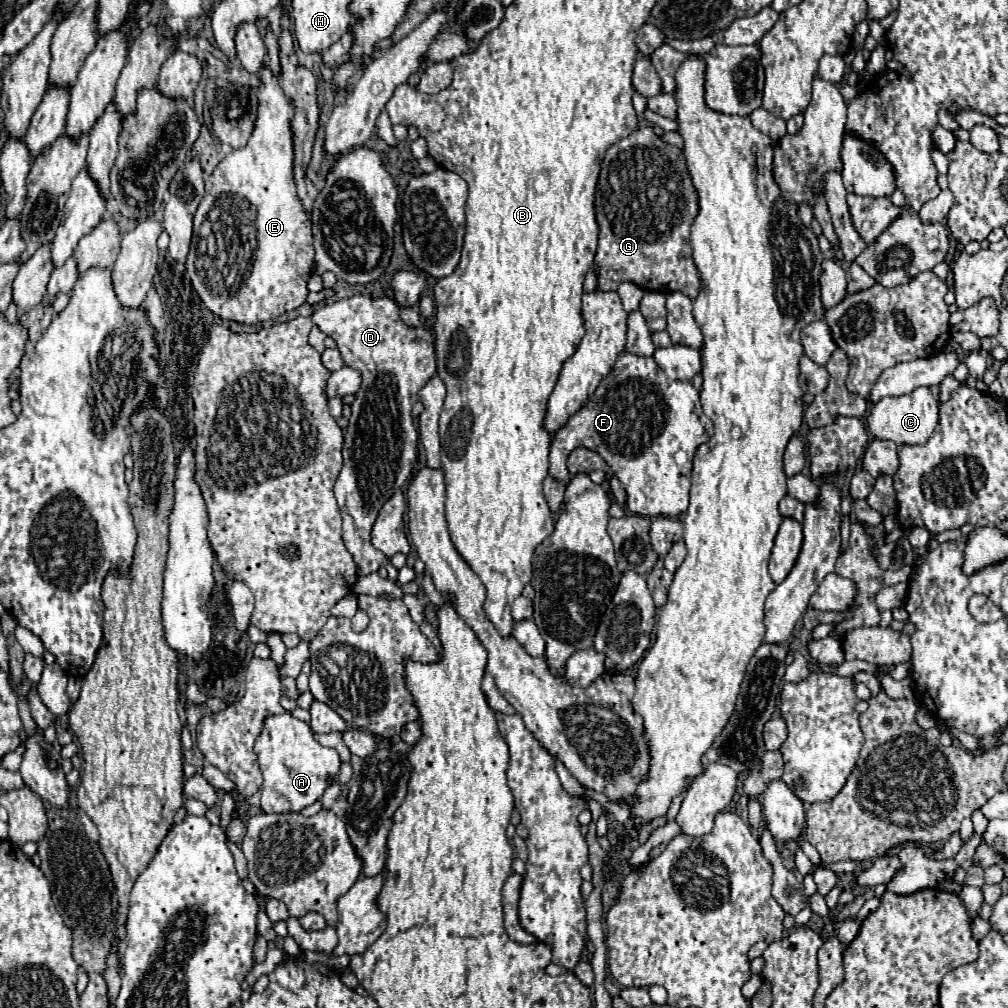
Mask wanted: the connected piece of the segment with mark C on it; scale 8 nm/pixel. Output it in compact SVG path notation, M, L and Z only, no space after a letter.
M916 388L904 396L886 396L872 404L866 418L868 432L880 440L892 440L898 446L902 444L924 444L938 424L938 400L930 394L928 388Z

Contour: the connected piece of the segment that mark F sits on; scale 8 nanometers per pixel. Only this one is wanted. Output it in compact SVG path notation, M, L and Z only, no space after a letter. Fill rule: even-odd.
M622 352L612 368L612 372L598 384L596 392L588 402L568 418L568 422L554 434L550 448L550 474L562 480L562 470L566 468L566 458L574 448L590 448L602 456L608 464L606 482L616 476L626 490L626 510L638 516L670 516L676 518L688 508L690 492L690 470L696 448L702 442L708 442L714 434L712 420L702 412L698 390L688 380L672 380L656 366L654 358L636 356ZM678 452L684 452L684 458L676 458Z

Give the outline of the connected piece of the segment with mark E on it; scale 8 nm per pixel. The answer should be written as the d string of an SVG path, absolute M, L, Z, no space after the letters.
M266 66L260 70L260 78L260 106L254 132L244 148L230 152L206 178L206 194L194 214L194 236L190 254L186 258L186 272L202 304L222 320L250 326L260 326L300 308L308 296L306 282L314 264L310 216L304 212L296 196L296 184L292 176L294 154L290 118L294 114L294 106L284 96L278 84L278 76L274 76Z

